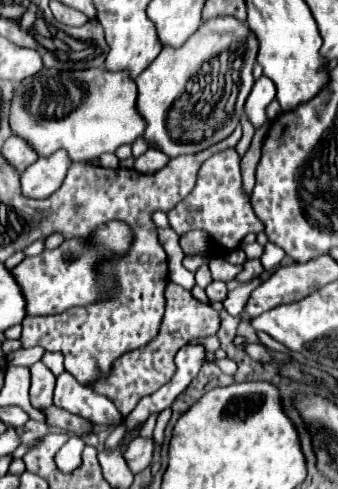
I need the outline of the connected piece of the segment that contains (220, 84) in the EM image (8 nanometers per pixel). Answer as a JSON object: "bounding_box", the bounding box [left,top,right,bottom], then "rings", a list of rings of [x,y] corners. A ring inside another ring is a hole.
{"bounding_box":[136,18,258,158],"rings":[[[216,18],[204,22],[180,48],[164,46],[160,56],[136,78],[138,86],[138,112],[146,120],[142,138],[150,148],[158,148],[170,158],[182,154],[196,154],[212,144],[230,136],[244,114],[244,102],[252,90],[252,66],[256,60],[258,44],[246,24],[232,18]]]}

